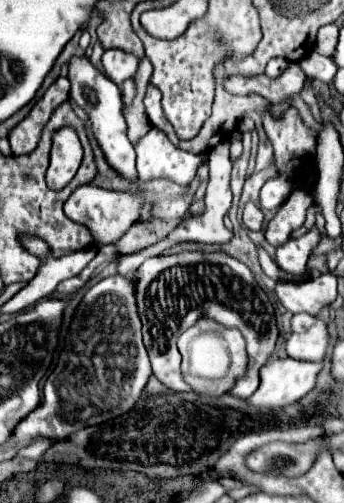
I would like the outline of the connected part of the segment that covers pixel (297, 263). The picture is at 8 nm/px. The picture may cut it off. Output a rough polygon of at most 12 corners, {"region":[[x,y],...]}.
{"region":[[314,225],[300,239],[278,247],[278,267],[306,275],[306,263],[320,241]]}

